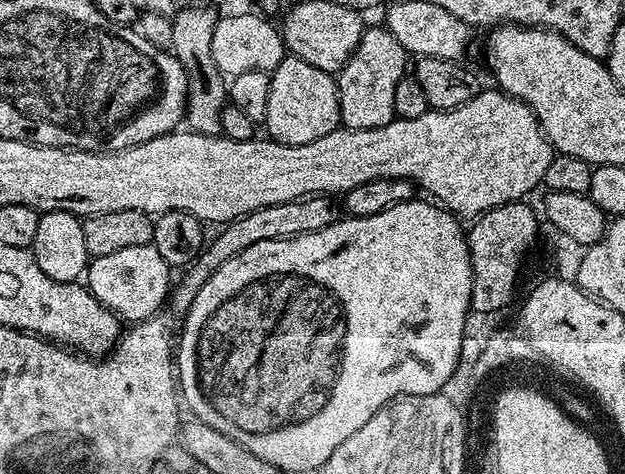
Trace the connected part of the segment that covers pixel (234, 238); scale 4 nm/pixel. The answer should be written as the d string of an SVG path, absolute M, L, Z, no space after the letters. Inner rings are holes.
M319 195L316 197L302 197L299 201L289 201L288 203L272 203L272 207L260 207L260 211L245 213L242 217L237 217L234 221L227 221L221 226L218 234L213 234L212 240L198 254L198 260L193 262L185 270L182 282L173 286L172 292L168 298L169 304L174 304L174 309L178 315L185 314L190 308L192 299L196 299L196 293L210 274L223 265L232 255L252 247L252 243L257 241L267 241L268 239L280 239L281 237L295 237L301 233L311 233L320 231L340 219L340 205L338 205L333 196ZM339 209L339 213L338 213Z

